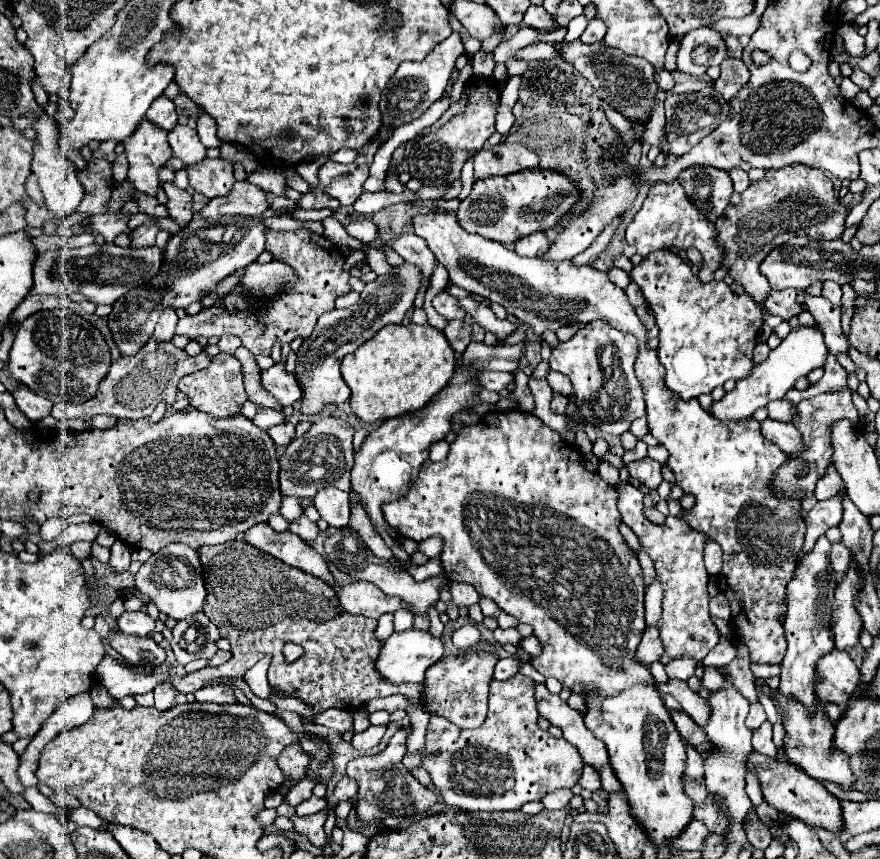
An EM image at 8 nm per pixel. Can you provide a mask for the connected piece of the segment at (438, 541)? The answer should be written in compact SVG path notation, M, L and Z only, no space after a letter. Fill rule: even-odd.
M431 536L419 544L419 552L423 552L427 558L439 556L443 550L443 538L441 536Z

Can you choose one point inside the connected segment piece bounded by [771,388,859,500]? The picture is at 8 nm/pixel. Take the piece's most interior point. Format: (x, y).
(797, 477)

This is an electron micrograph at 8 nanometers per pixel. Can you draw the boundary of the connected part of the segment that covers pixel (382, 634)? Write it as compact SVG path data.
M386 613L380 616L375 630L375 636L379 640L385 641L394 632L393 620L393 614L391 613Z

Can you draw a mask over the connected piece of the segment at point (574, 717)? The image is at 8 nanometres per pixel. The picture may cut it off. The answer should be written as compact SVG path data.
M537 684L537 686L535 686L535 698L537 698L539 714L541 714L543 718L547 718L553 726L557 726L557 728L563 730L563 738L565 738L567 742L571 742L571 744L579 750L579 754L581 754L581 758L583 758L585 764L591 764L595 770L599 770L603 788L605 788L605 790L611 790L611 792L621 792L621 784L617 784L617 776L613 776L613 768L609 768L609 754L605 752L605 744L601 744L601 742L587 730L587 726L585 726L585 722L583 722L583 716L581 716L577 710L569 708L559 696L551 694L543 684Z

